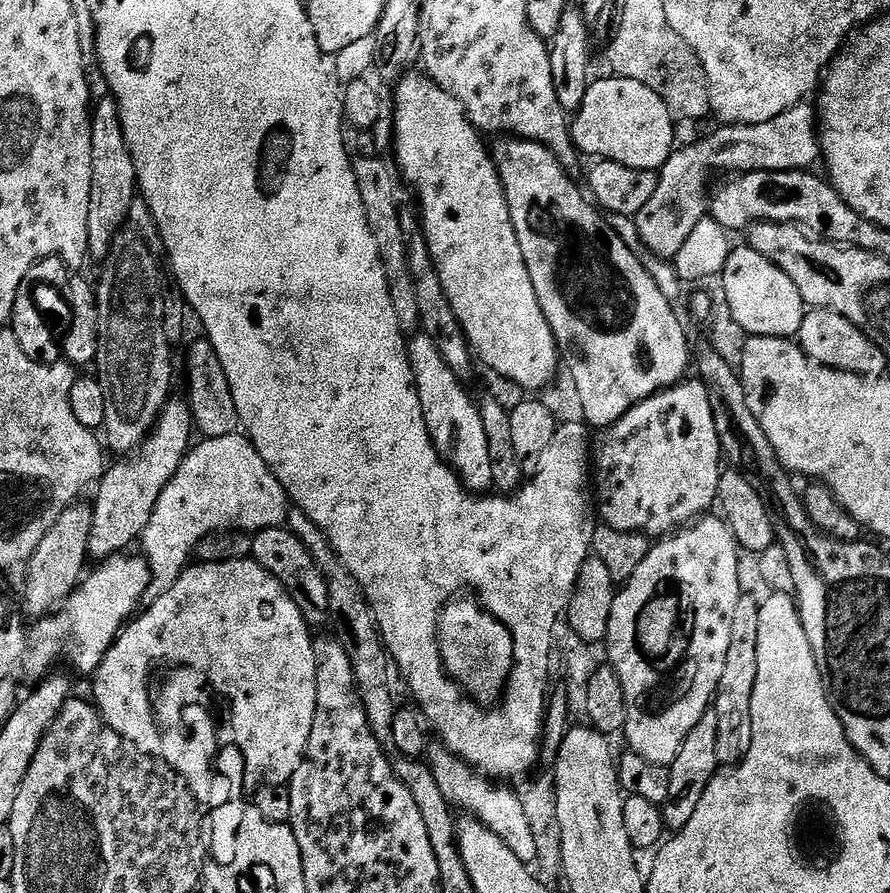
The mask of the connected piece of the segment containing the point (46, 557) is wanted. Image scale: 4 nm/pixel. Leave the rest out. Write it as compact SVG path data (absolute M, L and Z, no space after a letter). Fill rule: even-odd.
M50 529L26 565L28 581L24 584L24 615L29 618L47 618L59 612L68 597L76 591L85 571L84 560L88 559L88 532L56 532Z

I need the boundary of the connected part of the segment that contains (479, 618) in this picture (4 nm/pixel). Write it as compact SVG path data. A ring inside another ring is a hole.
M455 598L441 610L437 626L441 661L448 676L477 704L492 706L503 696L514 660L512 636L475 599Z

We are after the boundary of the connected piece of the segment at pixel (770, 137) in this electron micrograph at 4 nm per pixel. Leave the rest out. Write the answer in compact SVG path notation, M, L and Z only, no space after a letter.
M808 102L795 104L790 110L778 114L770 122L761 124L746 124L743 126L724 126L719 129L717 136L712 136L708 144L700 140L689 148L673 151L668 158L668 163L659 169L660 181L657 184L656 193L650 198L644 209L635 217L640 220L637 228L640 231L642 242L649 247L654 255L663 258L679 257L689 247L692 235L700 224L700 219L706 216L706 192L704 196L704 183L708 180L708 171L711 168L721 168L728 174L743 174L746 172L795 172L797 170L812 170L822 156L822 136L818 131L818 112Z

